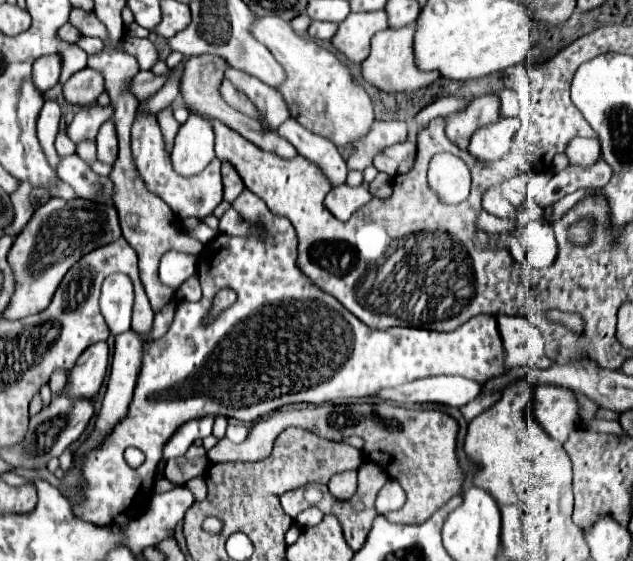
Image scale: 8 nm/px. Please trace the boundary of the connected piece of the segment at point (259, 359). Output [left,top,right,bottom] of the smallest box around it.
[74,189,506,527]

